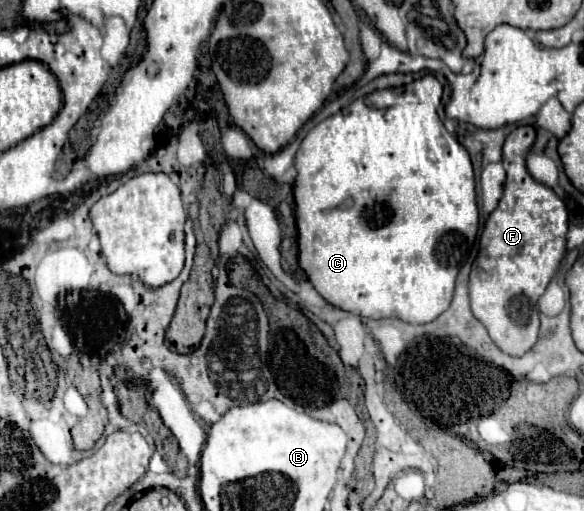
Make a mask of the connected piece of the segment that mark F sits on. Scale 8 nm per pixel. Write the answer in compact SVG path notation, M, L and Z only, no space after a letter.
M518 127L504 143L504 195L486 221L480 251L470 273L472 315L508 355L524 355L534 347L540 327L536 303L566 253L568 210L550 187L534 181L526 171L526 155L534 143L534 135L534 127Z

